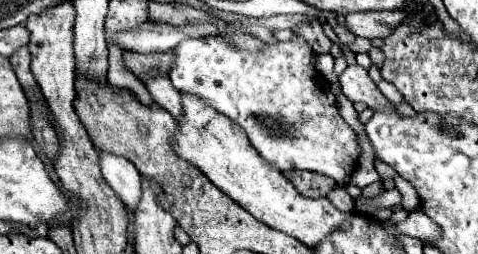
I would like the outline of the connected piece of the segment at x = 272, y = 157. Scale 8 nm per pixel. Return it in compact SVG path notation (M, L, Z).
M201 37L185 39L181 47L173 49L173 53L175 63L169 69L169 79L173 81L175 89L205 99L211 107L241 125L257 153L265 161L273 163L279 171L307 169L333 177L337 183L353 173L359 157L355 141L357 135L339 115L335 107L335 95L329 89L323 89L323 77L311 65L313 51L305 39L295 37L293 41L271 43L265 45L261 53L249 53L245 49L235 49L221 37Z

